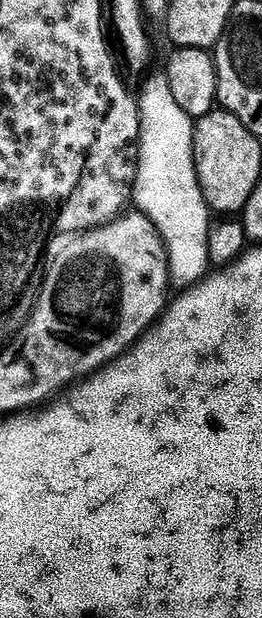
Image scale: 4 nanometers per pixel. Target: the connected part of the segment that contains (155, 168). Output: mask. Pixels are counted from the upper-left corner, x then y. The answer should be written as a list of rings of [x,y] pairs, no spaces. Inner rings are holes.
[[[167,72],[156,73],[138,93],[140,103],[140,139],[135,158],[136,180],[132,186],[134,205],[154,223],[168,252],[168,276],[180,287],[200,284],[210,269],[208,231],[210,210],[198,183],[190,115],[178,107],[170,91]],[[140,149],[140,157],[139,157]]]

